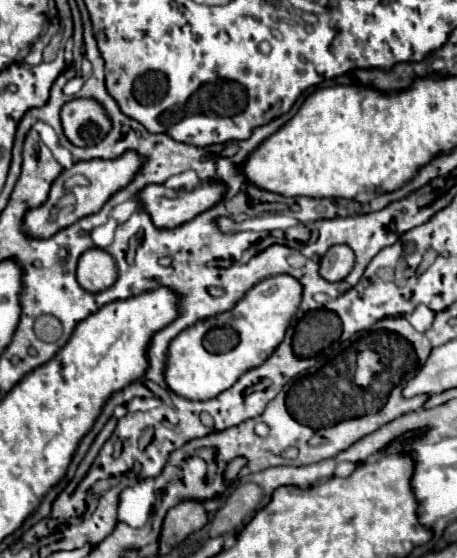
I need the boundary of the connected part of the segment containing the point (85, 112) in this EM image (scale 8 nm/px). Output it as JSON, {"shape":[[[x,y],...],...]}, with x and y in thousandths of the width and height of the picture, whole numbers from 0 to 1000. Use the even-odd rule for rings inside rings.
{"shape":[[[158,177],[136,192],[136,228],[166,263],[219,256],[245,231],[245,217],[210,177]]]}

